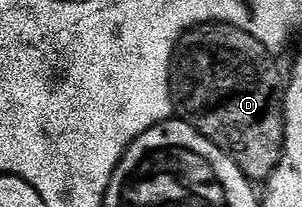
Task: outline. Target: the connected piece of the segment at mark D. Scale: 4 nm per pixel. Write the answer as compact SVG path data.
M209 24L194 30L189 30L180 39L180 44L177 46L172 59L172 72L170 75L170 81L172 83L172 104L180 121L188 122L202 136L206 136L206 140L210 140L216 146L219 146L220 149L224 150L226 156L230 156L230 160L234 160L234 164L238 164L240 171L256 184L267 183L272 173L278 168L280 157L284 154L284 91L286 89L286 78L285 75L280 75L280 70L276 67L276 62L272 58L275 58L273 51L267 50L258 40L254 40L254 36L250 36L233 26Z

